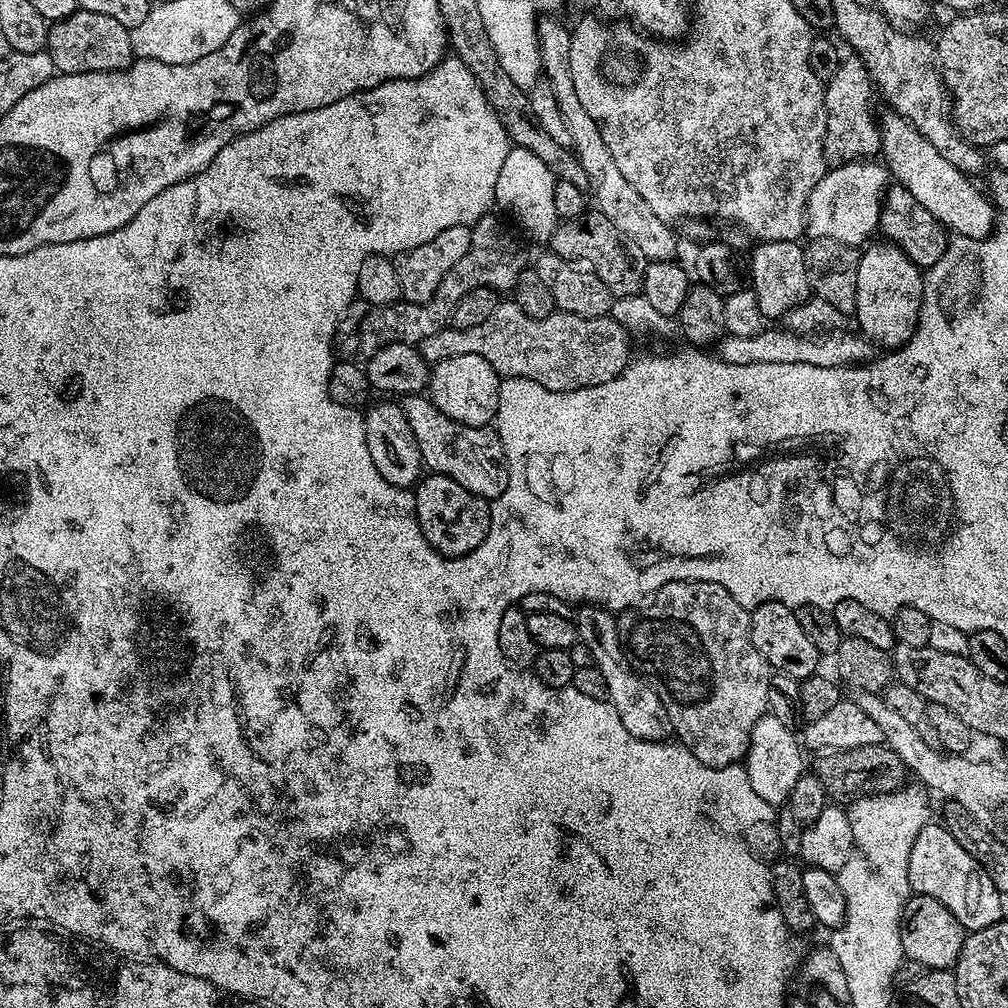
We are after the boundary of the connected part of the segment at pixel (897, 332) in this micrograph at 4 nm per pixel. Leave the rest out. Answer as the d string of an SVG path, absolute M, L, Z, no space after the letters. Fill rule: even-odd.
M869 243L866 250L860 252L854 319L860 323L859 331L867 336L873 345L880 347L881 344L884 350L895 350L906 344L908 339L916 333L916 323L920 320L920 303L924 301L924 272L905 252L901 252L897 244L879 243Z

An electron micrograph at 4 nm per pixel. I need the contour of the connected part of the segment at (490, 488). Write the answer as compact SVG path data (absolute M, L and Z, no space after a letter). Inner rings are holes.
M422 394L407 395L402 407L429 471L435 475L448 476L469 492L487 500L496 499L505 493L509 486L508 459L495 427L474 427L454 422Z

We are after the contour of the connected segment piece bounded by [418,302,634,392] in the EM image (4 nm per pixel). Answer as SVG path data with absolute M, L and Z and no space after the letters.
M497 303L494 314L486 318L486 322L478 322L478 326L465 328L447 327L438 330L438 334L430 334L418 345L421 354L430 365L446 362L446 358L462 358L462 354L478 354L478 358L486 358L497 376L507 378L517 376L527 380L537 380L546 390L555 392L573 392L590 386L602 386L602 382L610 382L622 374L622 370L633 359L632 344L628 341L630 332L625 325L616 321L613 316L598 318L582 318L578 314L556 311L546 318L530 318L530 314L522 314L522 310L514 303Z

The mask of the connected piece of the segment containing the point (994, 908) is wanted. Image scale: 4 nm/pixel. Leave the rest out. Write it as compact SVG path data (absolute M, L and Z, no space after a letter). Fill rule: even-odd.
M930 822L914 838L908 863L908 877L913 893L917 896L934 898L934 902L942 902L954 918L968 932L977 932L986 926L994 926L1005 919L1005 897L990 882L990 874L966 854L966 849L955 840L954 834L946 831L943 823Z

